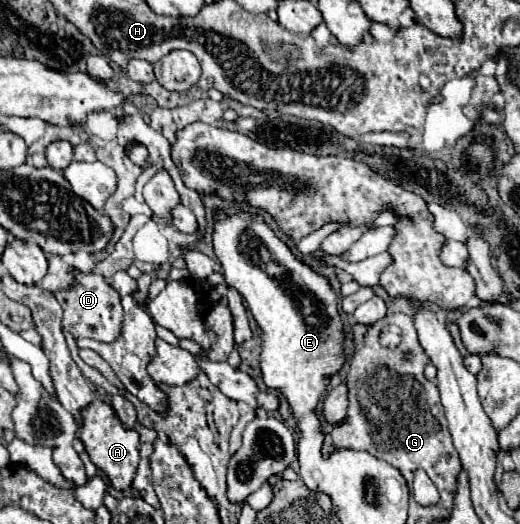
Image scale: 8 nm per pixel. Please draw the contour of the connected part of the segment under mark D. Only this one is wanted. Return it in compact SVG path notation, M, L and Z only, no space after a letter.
M73 271L73 283L69 289L55 291L55 299L63 307L63 327L77 339L77 337L89 337L103 343L113 343L117 337L121 337L121 325L123 325L123 307L119 293L105 283L105 277L89 271Z

